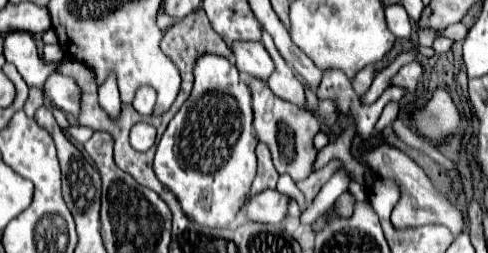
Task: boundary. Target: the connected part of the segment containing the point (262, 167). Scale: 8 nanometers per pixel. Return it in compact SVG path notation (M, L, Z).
M259 143L257 145L257 177L253 181L251 195L257 195L259 191L265 191L265 189L275 189L277 177L279 175L271 163L271 155L269 155L267 145Z

